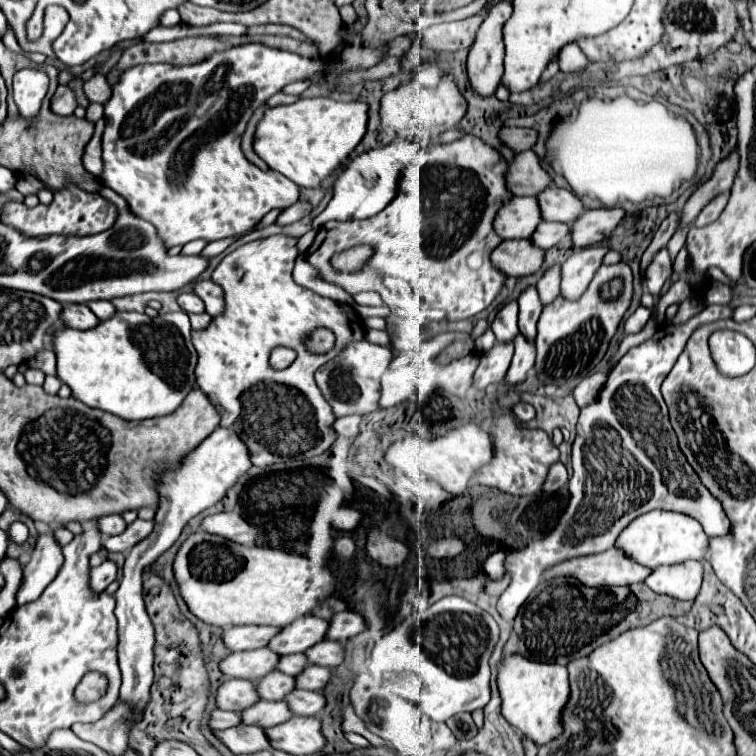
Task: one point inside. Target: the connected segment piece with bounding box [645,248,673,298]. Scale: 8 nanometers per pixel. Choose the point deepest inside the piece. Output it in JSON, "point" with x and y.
{"point":[659,271]}

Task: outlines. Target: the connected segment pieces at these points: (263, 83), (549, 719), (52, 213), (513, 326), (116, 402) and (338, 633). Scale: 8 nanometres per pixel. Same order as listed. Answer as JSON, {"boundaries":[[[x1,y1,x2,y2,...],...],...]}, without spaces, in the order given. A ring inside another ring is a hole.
{"boundaries":[[[245,44,245,46,237,46,231,48,227,52,219,52,213,54,209,60,195,64,195,66,171,66,171,64,141,64,141,66,133,66,129,70,125,70,119,78,119,82,113,86,113,94,111,98,105,102,105,132,103,132,103,174,101,174,101,184,109,186,111,190,115,190,117,194,121,194,129,208,133,210,133,214,137,214,143,220,149,220,155,228,157,234,163,238,165,246,183,246,191,240,203,238,207,242,219,240,219,238,227,238,227,236,237,236,237,234,247,234,269,210,275,208,289,208,299,200,299,186,295,186,295,182,291,182,287,176,275,172,275,170,261,170,255,164,251,164,243,150,241,150,241,136,247,128,247,122,251,120,253,112,267,102,275,92,279,92,285,84,297,82,297,80,311,80,311,84,321,86,321,84,331,84,333,82,333,70,335,70,337,60,333,56,317,56,317,58,307,58,307,56,299,56,287,50,277,50,277,48,269,48,269,46,261,46,261,44]],[[511,656,503,660,503,666,497,676,499,692,501,692,501,712,505,720,515,726,527,740,543,746,559,734,563,734,563,706,569,702,569,674,565,666,557,664,541,664,531,662,523,656]],[[69,182,61,190,53,192,53,202,49,206,39,204,35,208,27,208,25,204,9,202,1,208,1,222,9,224,17,230,21,230,27,236,49,236,49,234,61,234,61,236,91,236,99,234,103,230,109,230,119,212,113,202,101,198,101,194,85,192,83,188,75,186,75,182]],[[509,302,505,308,499,310,497,318,491,324,491,330,497,336,497,342,513,342,519,336,517,328,517,302]],[[117,312,93,330,63,328,55,332,53,348,57,354,57,376,73,390,73,398,123,420,149,420,173,414,183,404,183,398,197,388,197,354,191,344,191,326,185,312,169,312,155,318,139,312]],[[339,612,333,616,333,620,329,622,329,632,327,632,327,638,329,640,339,640,339,642,345,642,361,632,367,630,367,624,365,624,365,618,357,612]]]}

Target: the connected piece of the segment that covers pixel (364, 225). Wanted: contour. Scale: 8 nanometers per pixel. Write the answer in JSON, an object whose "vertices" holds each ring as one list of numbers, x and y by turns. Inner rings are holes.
{"vertices":[[467,134,461,140,455,140,451,144,433,144,427,150,419,150,413,162,403,170,397,196,383,212,367,220,327,222,321,228,321,232,315,236,305,256,321,272,321,276,327,282,343,286,349,294,373,290,387,298,381,278,397,276,411,282,417,294,431,308,445,310,447,320,473,318,497,298,497,294,501,292,507,280,507,276,501,270,497,270,491,262,491,250,495,250,495,246,503,242,499,234,495,234,495,228,491,226,491,222,495,220,499,206,503,206,503,202,507,202,507,198,513,196,513,194,507,194,507,186,503,186,503,174,507,174,507,162,503,160,501,152,491,148,487,142,483,142,481,138,473,134],[361,244,367,244,375,250,375,254,371,256,371,262,367,262,363,270,357,270,355,274,347,274,331,266,331,258,335,254,341,254,345,246,361,246]]}

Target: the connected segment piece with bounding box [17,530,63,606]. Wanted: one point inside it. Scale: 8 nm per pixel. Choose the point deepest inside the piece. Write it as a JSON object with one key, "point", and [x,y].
{"point":[47,557]}

